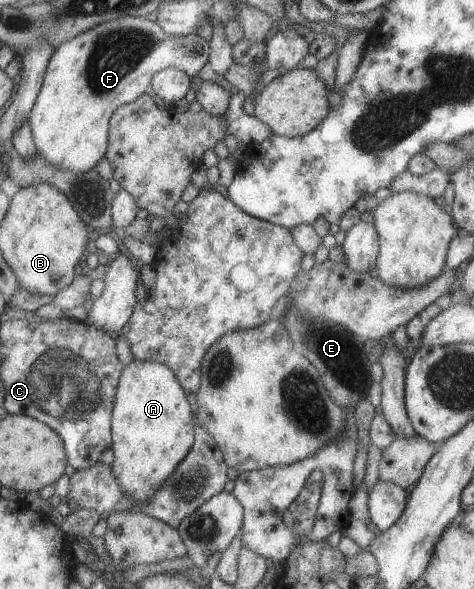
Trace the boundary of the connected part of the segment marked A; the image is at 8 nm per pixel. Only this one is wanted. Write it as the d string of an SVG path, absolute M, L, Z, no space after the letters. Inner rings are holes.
M134 359L123 368L111 422L114 452L111 468L119 489L130 500L140 504L152 500L194 445L198 425L187 394L164 364Z

